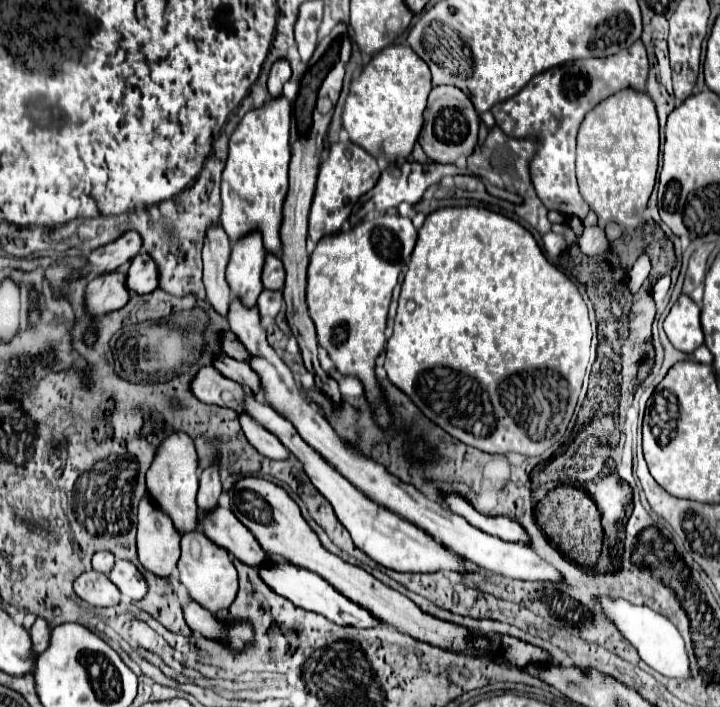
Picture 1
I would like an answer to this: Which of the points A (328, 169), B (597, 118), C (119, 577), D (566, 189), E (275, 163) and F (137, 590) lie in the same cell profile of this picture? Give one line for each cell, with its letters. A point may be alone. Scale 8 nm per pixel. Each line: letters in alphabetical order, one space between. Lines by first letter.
A
B
C F
D
E

